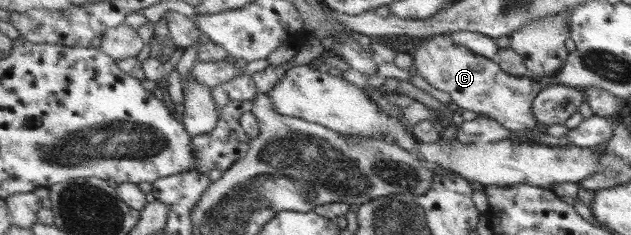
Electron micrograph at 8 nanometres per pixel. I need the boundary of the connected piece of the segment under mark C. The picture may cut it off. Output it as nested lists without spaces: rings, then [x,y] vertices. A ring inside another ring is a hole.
[[[451,34],[436,35],[423,41],[420,38],[413,58],[418,74],[437,90],[449,93],[462,110],[475,111],[479,116],[487,115],[510,132],[532,130],[538,124],[532,106],[542,89],[535,77],[505,72],[494,59],[458,45]]]

